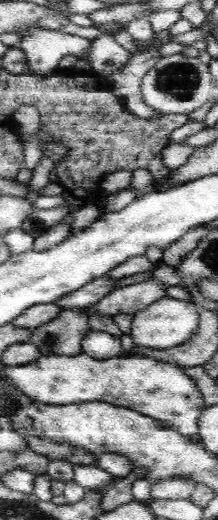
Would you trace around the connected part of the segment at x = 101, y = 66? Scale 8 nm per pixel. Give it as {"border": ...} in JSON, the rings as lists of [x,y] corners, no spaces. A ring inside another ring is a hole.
{"border":[[[102,34],[91,40],[85,55],[92,70],[101,75],[112,75],[115,71],[122,69],[130,58],[131,53],[118,44],[110,34]]]}

